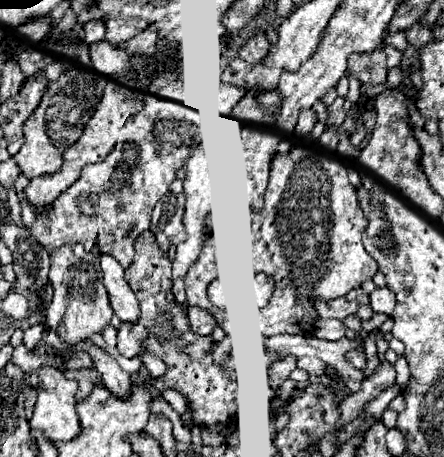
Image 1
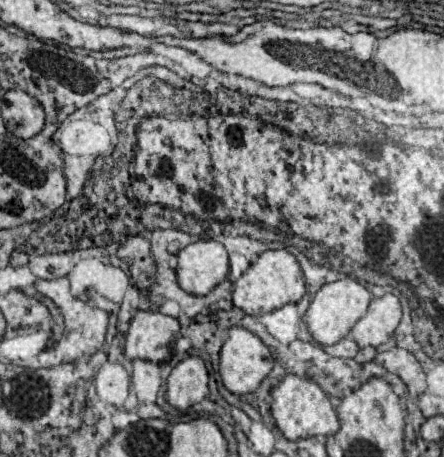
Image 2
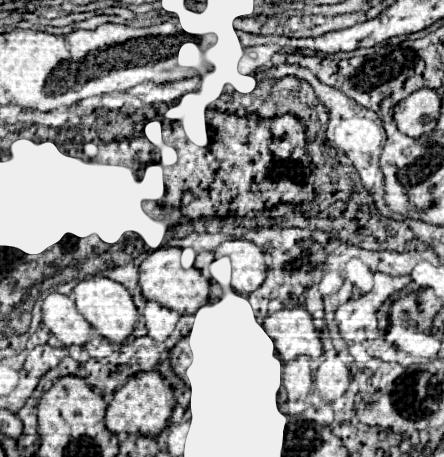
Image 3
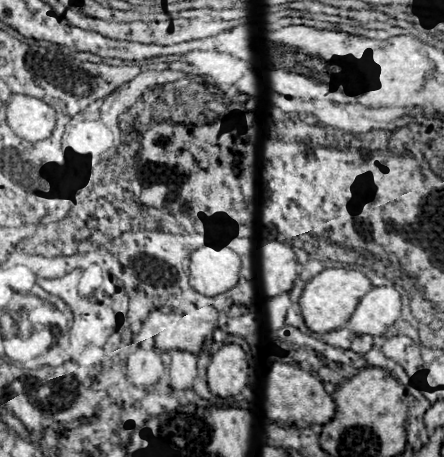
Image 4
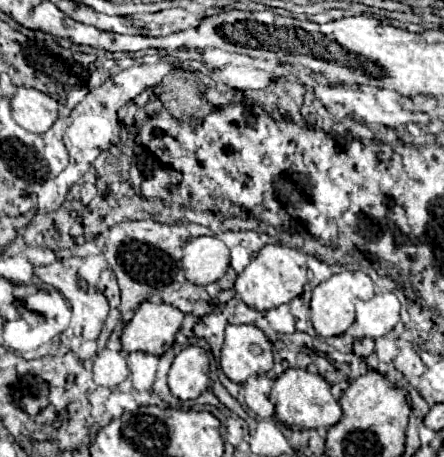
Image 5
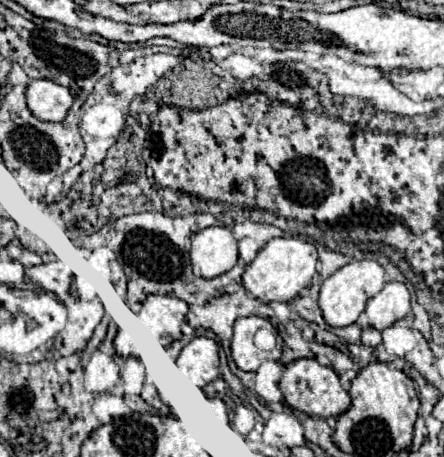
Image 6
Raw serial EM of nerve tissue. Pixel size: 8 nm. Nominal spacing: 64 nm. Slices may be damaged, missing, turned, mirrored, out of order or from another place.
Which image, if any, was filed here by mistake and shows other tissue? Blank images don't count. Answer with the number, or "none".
1

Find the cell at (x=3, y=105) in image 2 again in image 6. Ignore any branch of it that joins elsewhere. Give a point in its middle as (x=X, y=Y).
(x=47, y=99)

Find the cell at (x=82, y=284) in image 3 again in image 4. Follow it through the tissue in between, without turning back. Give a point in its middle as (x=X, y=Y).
(x=329, y=301)

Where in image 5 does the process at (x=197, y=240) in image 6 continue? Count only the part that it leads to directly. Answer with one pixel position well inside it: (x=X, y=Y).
(x=206, y=260)

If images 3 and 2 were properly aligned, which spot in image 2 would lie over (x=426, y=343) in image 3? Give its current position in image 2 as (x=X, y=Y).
(x=17, y=343)

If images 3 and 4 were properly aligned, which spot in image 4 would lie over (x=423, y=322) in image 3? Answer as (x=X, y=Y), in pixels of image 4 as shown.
(x=20, y=329)

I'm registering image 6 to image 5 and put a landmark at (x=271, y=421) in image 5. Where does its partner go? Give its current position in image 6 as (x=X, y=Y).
(x=281, y=412)

